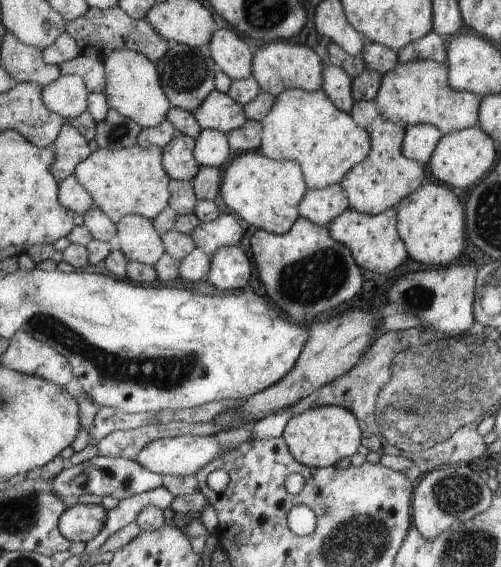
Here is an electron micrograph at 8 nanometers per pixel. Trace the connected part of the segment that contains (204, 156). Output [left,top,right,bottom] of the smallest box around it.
[193,128,233,167]

